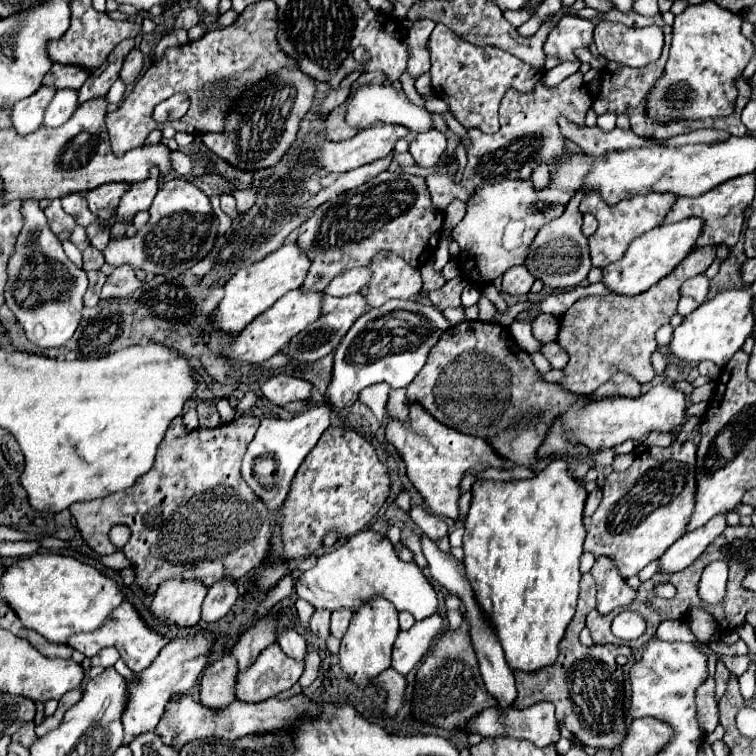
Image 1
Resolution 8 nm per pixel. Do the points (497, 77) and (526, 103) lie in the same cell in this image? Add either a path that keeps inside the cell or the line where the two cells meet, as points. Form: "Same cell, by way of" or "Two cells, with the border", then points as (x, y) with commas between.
Two cells, with the border (498, 131), (500, 128), (498, 109), (505, 94), (510, 89), (515, 89), (520, 93), (531, 93), (535, 86), (540, 83)

